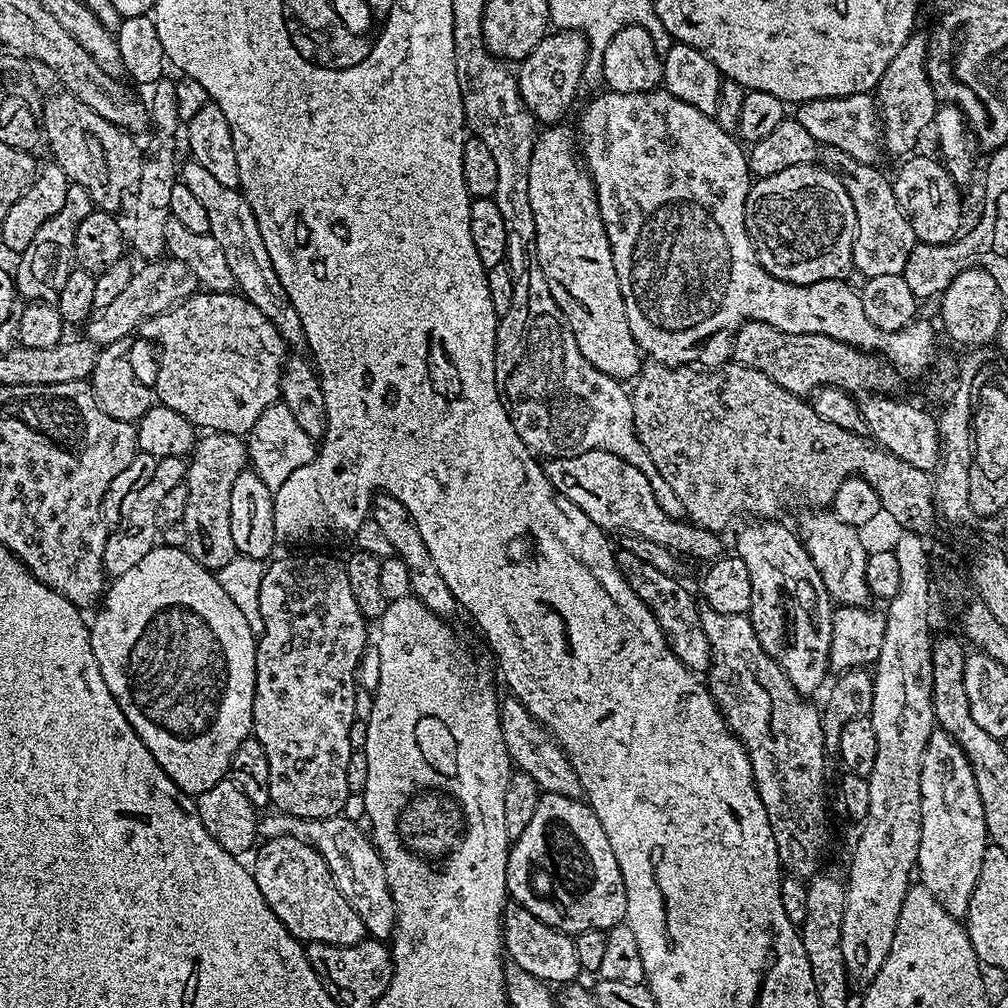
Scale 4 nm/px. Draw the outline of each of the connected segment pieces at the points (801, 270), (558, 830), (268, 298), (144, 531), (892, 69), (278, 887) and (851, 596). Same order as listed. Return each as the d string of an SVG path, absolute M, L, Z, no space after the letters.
M819 163L803 164L802 166L790 166L790 170L781 170L779 174L770 174L770 178L759 178L749 187L746 198L746 210L744 211L746 230L752 239L752 245L756 251L756 257L761 266L767 272L774 274L774 278L785 280L791 284L813 284L823 280L847 281L848 275L853 275L852 247L856 237L856 215L854 214L854 202L850 202L850 194L846 194L846 186L842 186L840 177L830 169L821 166Z
M543 793L538 810L534 810L534 818L530 818L530 826L526 826L526 830L522 830L520 837L509 847L506 886L509 897L515 903L559 932L575 934L591 928L607 930L628 915L622 870L618 870L618 858L614 858L614 850L610 850L602 822L598 822L594 810L583 799L566 798L562 794Z
M185 159L178 168L179 183L190 186L191 192L198 197L198 203L205 208L210 218L208 235L222 246L222 255L230 265L239 295L246 297L266 318L270 318L270 326L278 330L285 345L293 353L308 352L306 330L302 330L302 318L298 318L298 310L294 310L294 302L290 302L290 294L286 294L286 286L278 282L278 270L274 270L274 262L270 262L270 253L266 251L266 242L262 242L262 230L258 230L258 218L254 210L250 210L250 202L246 202L244 193L239 188L222 186L194 159Z
M185 457L157 459L154 466L154 475L151 476L150 482L146 482L146 486L134 490L134 494L129 494L126 502L122 502L119 525L109 531L106 550L102 554L104 570L109 577L115 578L126 574L137 562L142 562L142 558L146 558L146 554L150 554L152 548L157 547L158 529L162 524L160 503L169 490L173 489L174 486L185 483L187 475L188 460Z
M913 34L906 38L902 50L894 54L886 74L876 83L875 99L882 121L882 144L892 156L907 157L917 151L916 143L924 136L924 131L933 127L938 101L936 92L928 77L928 36Z
M279 836L264 840L259 848L255 853L254 867L258 890L262 890L262 898L266 898L270 910L274 910L282 926L286 926L292 936L301 942L320 940L324 944L342 946L365 939L362 918L358 918L354 906L346 902L342 890L338 890L322 854L318 854L314 846L293 836Z
M816 510L801 522L798 535L803 541L805 550L814 562L818 574L822 574L822 582L837 605L858 604L867 605L870 593L866 586L866 562L869 549L864 549L860 541L861 533L846 522L833 518L824 510Z

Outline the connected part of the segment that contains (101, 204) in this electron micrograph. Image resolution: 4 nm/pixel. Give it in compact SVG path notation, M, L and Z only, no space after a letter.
M56 90L43 101L42 104L42 136L46 141L46 148L52 151L51 159L68 176L71 183L82 186L92 199L93 205L101 212L119 213L120 203L124 196L131 197L138 187L138 178L142 174L141 145L136 145L137 137L133 133L114 126L114 122L106 122L86 102L82 102L76 95L67 90Z

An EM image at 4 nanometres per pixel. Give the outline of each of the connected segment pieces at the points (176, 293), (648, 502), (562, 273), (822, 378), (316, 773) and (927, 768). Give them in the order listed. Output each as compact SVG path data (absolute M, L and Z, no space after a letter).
M161 258L141 263L133 271L130 282L120 291L118 298L114 298L110 306L92 313L92 318L86 325L87 339L101 346L129 339L133 335L131 332L135 333L144 321L163 312L169 312L172 308L177 308L184 300L195 296L200 287L200 280L183 262Z
M586 450L586 454L570 458L553 456L545 459L543 466L554 490L570 498L570 502L574 502L574 506L590 518L590 522L609 534L627 534L658 542L658 546L672 549L680 558L689 556L692 560L711 562L725 555L721 533L697 528L691 522L666 514L666 510L658 506L658 498L654 498L654 490L650 490L646 474L642 474L638 466L630 466L630 462L618 458L618 454L610 454L606 450Z
M561 122L541 127L537 131L534 154L530 158L530 210L534 210L536 257L546 278L546 286L550 286L550 294L564 315L568 329L574 334L574 342L578 342L582 358L610 378L632 382L640 375L642 353L634 334L630 334L630 322L626 322L626 306L618 286L618 270L614 270L610 242L606 238L596 201L596 188L578 157L575 133L566 125Z
M753 320L745 321L732 337L731 359L759 370L784 390L803 397L823 386L838 387L849 394L888 394L898 379L892 365L875 353L856 349L828 335L790 334Z
M312 554L275 560L265 567L262 594L258 594L264 632L256 642L256 693L251 735L262 742L266 762L270 762L271 807L287 816L307 820L330 818L341 815L349 794L346 766L353 752L349 733L351 724L358 719L356 667L368 640L368 632L364 629L366 618L358 610L358 602L354 602L348 566L343 559Z
M933 730L926 742L926 750L920 763L920 841L916 867L919 883L926 890L930 890L930 894L934 894L938 902L942 902L942 906L951 916L967 917L970 894L974 892L978 874L982 870L982 854L989 847L990 837L984 807L978 794L978 782L974 782L972 763L960 743L950 733Z

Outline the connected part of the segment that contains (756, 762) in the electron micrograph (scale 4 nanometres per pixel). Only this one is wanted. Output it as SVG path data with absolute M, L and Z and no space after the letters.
M704 606L700 608L700 621L712 651L706 687L724 713L728 727L748 751L756 789L770 818L770 830L774 830L780 863L785 869L793 868L793 873L801 877L811 877L828 844L828 792L824 789L826 733L821 709L801 696L774 658L762 650L747 615L718 614Z

